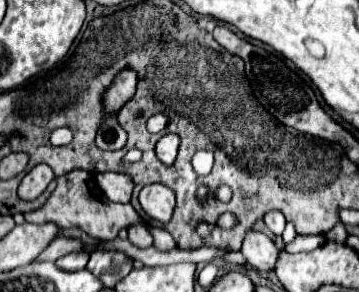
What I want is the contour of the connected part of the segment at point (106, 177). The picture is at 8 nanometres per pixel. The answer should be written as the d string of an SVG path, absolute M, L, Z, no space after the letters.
M113 171L97 173L95 182L111 201L129 203L131 191L133 191L133 181L127 173L113 173Z

